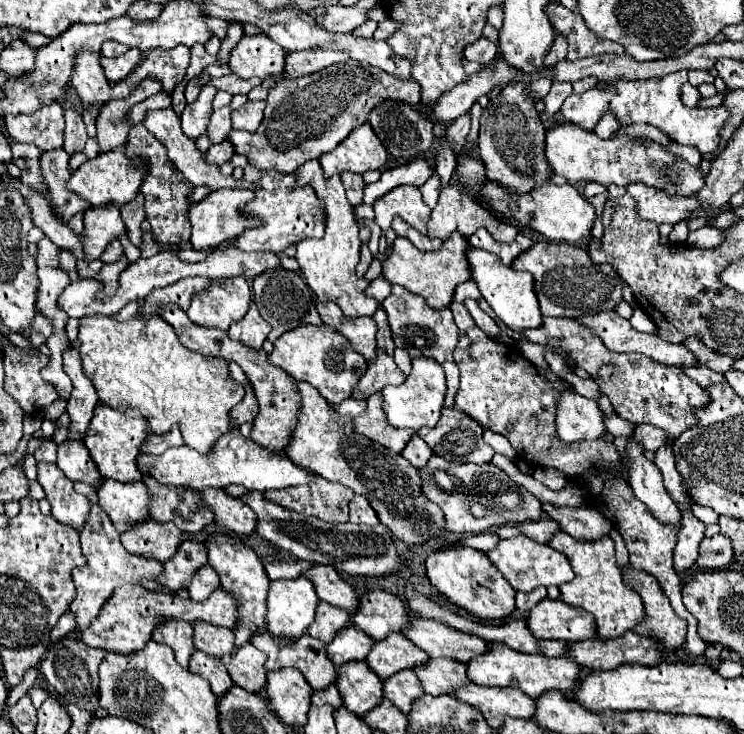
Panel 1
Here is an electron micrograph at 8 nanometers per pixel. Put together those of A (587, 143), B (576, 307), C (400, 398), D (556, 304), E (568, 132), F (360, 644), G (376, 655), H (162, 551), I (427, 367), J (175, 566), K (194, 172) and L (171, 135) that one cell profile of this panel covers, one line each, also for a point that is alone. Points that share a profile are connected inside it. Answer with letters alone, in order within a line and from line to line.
A E
B D
C I
F
G
H
J
K L

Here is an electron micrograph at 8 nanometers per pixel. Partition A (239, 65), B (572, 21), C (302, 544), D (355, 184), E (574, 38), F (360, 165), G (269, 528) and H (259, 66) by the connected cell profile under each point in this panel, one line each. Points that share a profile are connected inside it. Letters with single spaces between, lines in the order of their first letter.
A H
B E
C G
D
F

